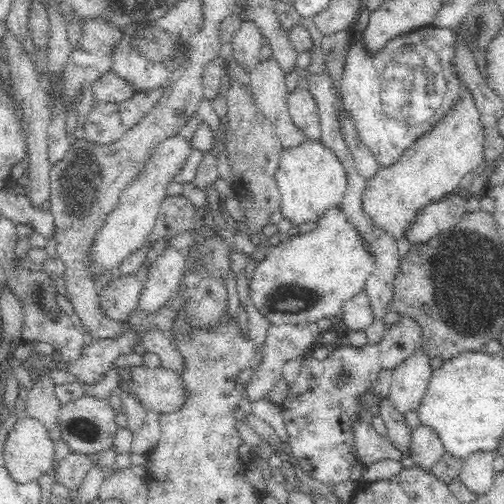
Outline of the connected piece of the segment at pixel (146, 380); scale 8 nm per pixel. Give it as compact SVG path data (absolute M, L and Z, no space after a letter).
M133 367L134 377L136 377L136 390L142 399L144 399L144 407L146 409L156 409L156 411L162 414L174 413L180 408L186 406L186 402L190 400L192 391L188 387L188 383L184 382L182 375L176 371L161 367Z

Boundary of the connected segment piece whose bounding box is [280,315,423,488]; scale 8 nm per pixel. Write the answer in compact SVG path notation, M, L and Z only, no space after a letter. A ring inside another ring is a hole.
M400 315L400 318L387 326L383 337L376 344L366 344L360 348L343 345L326 351L315 351L301 358L298 376L290 382L287 397L280 403L280 413L283 417L294 458L309 477L318 480L331 488L332 486L349 480L352 463L352 448L354 445L351 424L352 413L358 413L358 396L370 395L370 384L382 368L394 368L402 362L412 351L423 344L422 327L420 321L410 315Z

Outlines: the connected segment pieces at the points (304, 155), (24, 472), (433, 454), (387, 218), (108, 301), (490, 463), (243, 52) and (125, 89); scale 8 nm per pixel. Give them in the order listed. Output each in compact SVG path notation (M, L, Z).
M321 138L302 139L294 146L283 147L275 177L281 192L282 214L296 225L317 221L333 204L342 203L348 184L348 173L338 151Z
M24 411L9 429L3 447L4 466L8 468L10 475L17 482L28 482L28 480L38 480L42 474L50 472L54 463L55 441L50 438L44 421Z
M421 423L412 430L412 445L414 445L415 454L410 456L419 461L422 469L430 469L434 466L434 462L440 460L440 456L447 451L440 433L428 423Z
M456 68L458 92L438 120L424 129L414 142L407 146L396 162L380 168L372 179L367 179L362 198L366 213L374 218L381 230L399 239L411 220L425 204L440 200L460 191L460 182L469 172L475 171L484 160L486 135L484 124L476 105L476 97L460 69Z
M145 260L134 274L115 275L112 282L99 295L99 305L115 324L123 324L128 315L138 309L142 290L148 280L152 262Z
M474 452L466 456L459 480L477 495L490 490L496 470L492 452Z
M252 21L244 22L238 31L231 42L234 48L233 55L246 70L251 71L261 61L260 52L266 39L260 27Z
M108 71L98 82L94 82L91 90L94 92L94 99L112 102L128 100L138 92L136 83L126 79L118 71Z

